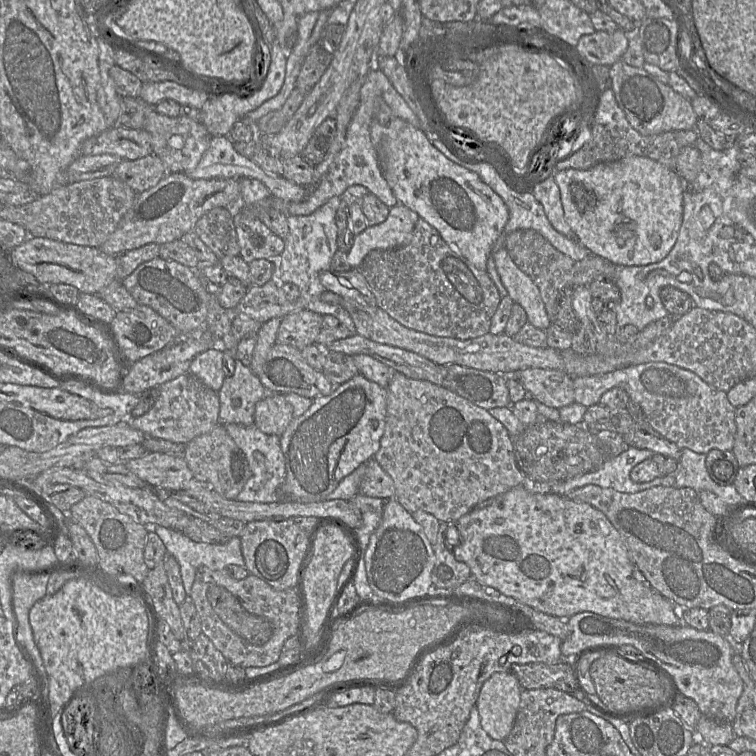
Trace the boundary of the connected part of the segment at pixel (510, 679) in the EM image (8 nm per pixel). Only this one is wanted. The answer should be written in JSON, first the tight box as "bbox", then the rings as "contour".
{"bbox":[476,672,522,741],"contour":[[[497,672],[487,679],[476,702],[481,720],[481,726],[495,740],[503,741],[511,732],[521,702],[522,686],[511,672]]]}

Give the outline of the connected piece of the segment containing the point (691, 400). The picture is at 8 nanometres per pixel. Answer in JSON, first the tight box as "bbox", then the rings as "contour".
{"bbox":[573,362,735,455],"contour":[[[649,362],[628,366],[609,373],[573,378],[574,403],[585,407],[598,404],[608,390],[618,387],[630,397],[630,401],[640,407],[650,426],[663,438],[675,443],[680,449],[687,448],[706,455],[710,450],[732,451],[735,434],[735,410],[727,399],[727,393],[704,382],[695,373],[665,362]]]}

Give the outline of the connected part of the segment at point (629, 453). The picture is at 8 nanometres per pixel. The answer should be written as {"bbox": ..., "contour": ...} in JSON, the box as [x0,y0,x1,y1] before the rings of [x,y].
{"bbox":[523,447,663,495],"contour":[[[629,447],[613,459],[607,459],[597,470],[565,481],[531,481],[525,477],[523,486],[529,491],[540,494],[555,493],[565,495],[571,490],[593,484],[603,488],[612,488],[621,493],[637,493],[661,485],[663,477],[650,482],[637,483],[630,477],[631,470],[642,461],[651,458],[653,452],[647,449]]]}

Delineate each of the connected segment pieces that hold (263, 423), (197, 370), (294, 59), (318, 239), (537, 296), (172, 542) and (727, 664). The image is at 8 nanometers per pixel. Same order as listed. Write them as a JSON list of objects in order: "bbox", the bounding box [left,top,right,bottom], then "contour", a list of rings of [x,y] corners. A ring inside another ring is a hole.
[{"bbox":[254,393,294,436],"contour":[[[268,393],[255,406],[254,425],[263,433],[281,436],[294,419],[285,394]]]},{"bbox":[189,345,226,392],"contour":[[[215,345],[198,354],[190,364],[189,373],[213,391],[218,392],[226,377],[223,371],[222,346]]]},{"bbox":[243,11,329,126],"contour":[[[314,11],[298,17],[297,39],[291,52],[287,52],[284,83],[276,96],[246,114],[243,119],[249,124],[253,126],[260,118],[269,112],[280,109],[286,102],[296,87],[295,83],[305,57],[314,44],[321,38],[322,31],[327,24],[329,11]]]},{"bbox":[270,196,357,335],"contour":[[[334,196],[309,215],[287,215],[289,232],[284,238],[284,250],[277,259],[270,260],[276,261],[276,279],[279,283],[292,283],[299,288],[300,297],[306,301],[306,309],[339,318],[341,324],[354,335],[357,334],[356,328],[349,313],[343,307],[325,303],[320,298],[326,289],[320,282],[319,274],[331,269],[332,257],[338,250],[335,216],[340,201],[341,196]]]},{"bbox":[491,248,551,331],"contour":[[[505,248],[493,250],[491,255],[493,255],[497,272],[508,296],[525,310],[528,323],[546,331],[551,322],[539,288],[528,275],[515,265]]]},{"bbox":[144,524,245,597],"contour":[[[146,524],[144,526],[147,528],[148,532],[155,532],[160,537],[168,554],[174,556],[178,561],[186,597],[191,594],[195,574],[200,567],[207,567],[211,570],[223,570],[228,565],[245,567],[240,537],[232,537],[225,544],[209,544],[195,542],[188,538],[182,531],[177,531],[156,524]]]},{"bbox":[562,612,743,723],"contour":[[[581,612],[568,619],[570,635],[562,641],[562,659],[601,646],[629,647],[655,661],[674,678],[679,692],[698,705],[703,716],[733,723],[743,681],[736,671],[732,656],[735,645],[728,637],[711,630],[699,631],[688,625],[639,625],[624,620],[604,617],[593,612]]]}]

